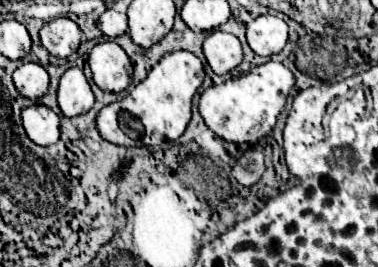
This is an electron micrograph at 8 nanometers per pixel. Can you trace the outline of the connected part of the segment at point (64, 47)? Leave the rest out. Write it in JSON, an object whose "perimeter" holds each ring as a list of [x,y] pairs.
{"perimeter":[[[56,18],[40,28],[40,40],[52,56],[66,58],[78,50],[82,32],[70,18]]]}

